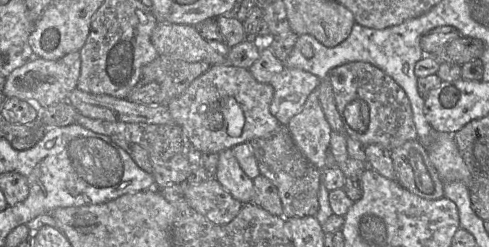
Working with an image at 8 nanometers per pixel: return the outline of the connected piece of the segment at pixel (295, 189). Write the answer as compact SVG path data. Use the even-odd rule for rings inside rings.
M286 126L280 127L268 138L256 138L249 142L256 158L260 174L277 188L283 207L283 217L302 218L315 216L319 209L321 170L315 167L295 145Z

